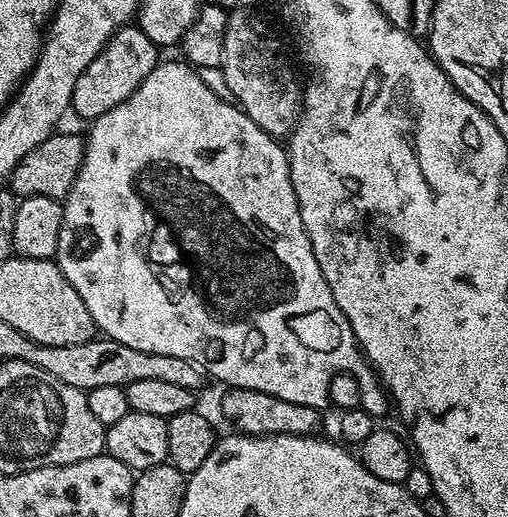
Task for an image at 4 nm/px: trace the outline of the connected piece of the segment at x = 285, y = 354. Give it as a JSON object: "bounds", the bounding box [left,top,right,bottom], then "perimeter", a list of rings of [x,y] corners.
{"bounds":[53,61,389,419],"perimeter":[[[160,61],[153,72],[141,80],[129,100],[117,104],[117,108],[109,108],[105,116],[90,123],[91,131],[85,134],[83,163],[77,172],[77,180],[73,180],[73,188],[62,199],[63,227],[53,261],[61,268],[65,280],[77,288],[77,296],[85,300],[85,308],[89,308],[89,316],[93,316],[95,329],[100,335],[129,344],[129,348],[138,348],[141,352],[181,356],[181,360],[189,360],[204,375],[211,377],[212,374],[216,378],[212,379],[224,387],[265,392],[269,396],[277,396],[277,400],[305,404],[317,411],[328,405],[329,380],[333,380],[335,374],[350,372],[361,388],[360,406],[369,412],[369,416],[382,419],[387,406],[389,410],[389,395],[378,373],[360,350],[349,320],[345,320],[341,308],[337,308],[337,300],[333,300],[333,292],[329,292],[325,276],[321,276],[321,264],[317,264],[317,256],[313,256],[313,244],[305,232],[297,196],[293,192],[286,149],[266,134],[234,101],[218,98],[213,88],[201,80],[196,67],[186,61],[178,61]]]}

